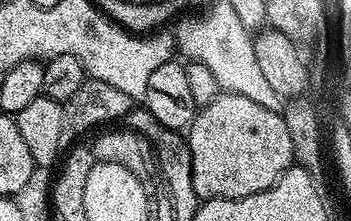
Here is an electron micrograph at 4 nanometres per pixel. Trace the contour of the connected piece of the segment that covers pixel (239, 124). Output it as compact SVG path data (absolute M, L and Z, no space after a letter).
M226 93L219 94L210 105L202 108L192 119L189 134L187 135L187 144L191 147L191 152L193 153L193 189L199 195L200 200L203 201L208 199L240 199L241 197L249 197L253 193L261 193L265 189L269 189L283 176L288 167L292 166L294 157L288 126L282 114L262 108L261 105L249 100L247 97Z

